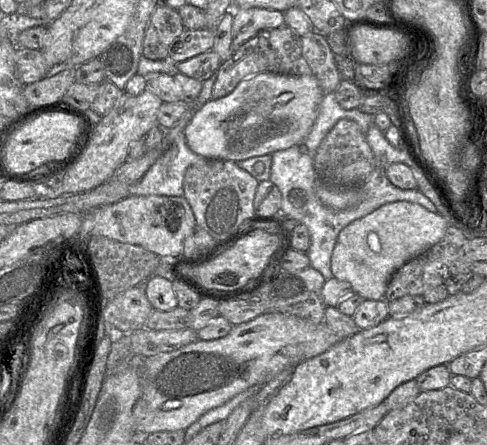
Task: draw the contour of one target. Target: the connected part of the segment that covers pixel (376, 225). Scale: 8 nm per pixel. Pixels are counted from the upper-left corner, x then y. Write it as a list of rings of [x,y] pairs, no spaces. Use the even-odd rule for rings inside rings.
[[[409,202],[386,203],[356,219],[338,234],[331,256],[334,278],[348,282],[354,293],[369,300],[384,300],[392,275],[405,263],[440,242],[452,220]]]

